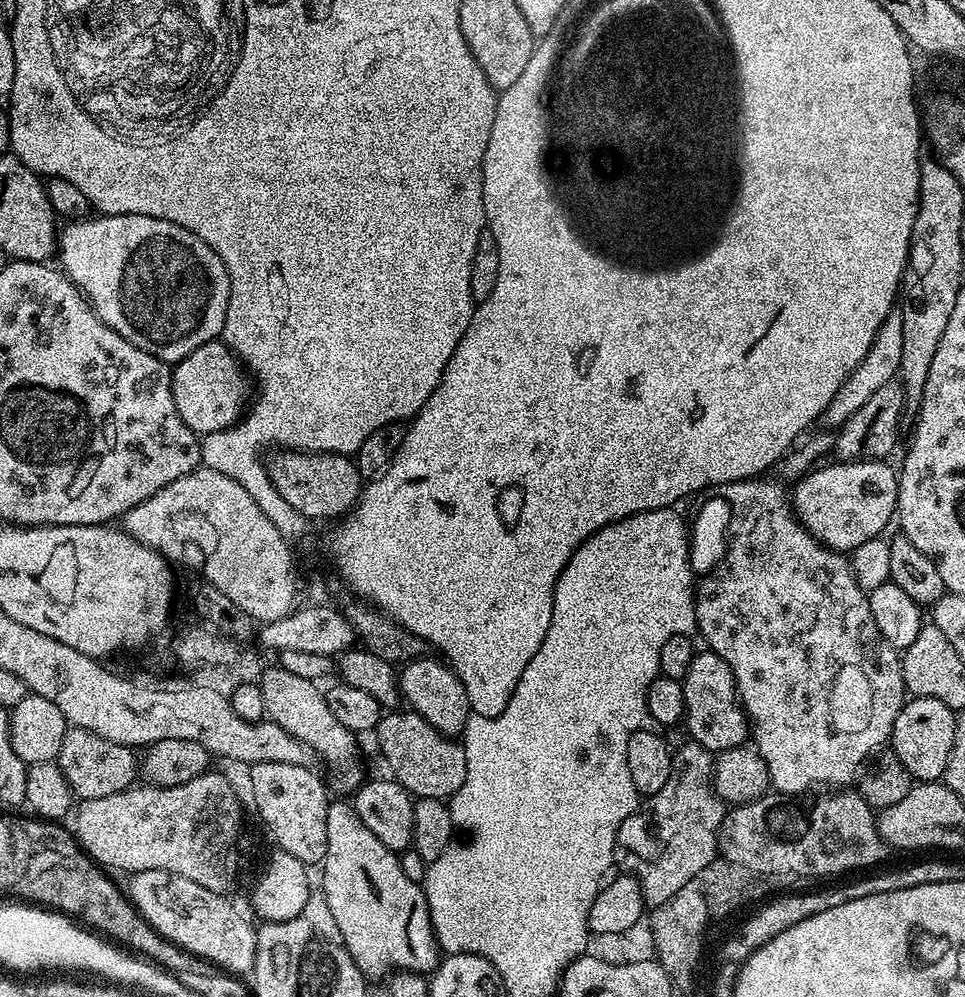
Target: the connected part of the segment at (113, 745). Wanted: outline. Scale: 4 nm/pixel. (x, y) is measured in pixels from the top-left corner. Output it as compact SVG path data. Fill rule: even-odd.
M69 727L62 738L58 763L73 797L80 800L106 798L106 794L118 794L133 787L138 780L138 756L133 749L118 742L110 742L85 728Z

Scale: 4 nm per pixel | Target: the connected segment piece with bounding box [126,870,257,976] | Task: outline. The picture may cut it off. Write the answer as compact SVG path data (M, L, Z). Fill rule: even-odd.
M146 870L137 872L126 884L126 892L137 910L143 914L147 922L160 936L174 942L180 948L184 948L195 956L202 957L212 964L218 965L226 972L244 976L251 971L256 963L257 938L254 924L250 924L247 918L228 901L227 895L206 890L206 886L198 886L198 882L190 882L190 878L182 878L173 872L166 870Z

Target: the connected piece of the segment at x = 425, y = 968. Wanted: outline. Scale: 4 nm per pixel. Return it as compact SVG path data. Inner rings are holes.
M329 803L326 810L326 854L322 861L324 871L324 894L334 922L338 924L342 947L350 954L358 970L366 978L387 977L399 971L428 974L442 959L437 947L435 931L432 928L430 910L424 897L424 889L410 882L400 865L400 856L391 852L370 830L366 830L362 818L352 808L351 803Z

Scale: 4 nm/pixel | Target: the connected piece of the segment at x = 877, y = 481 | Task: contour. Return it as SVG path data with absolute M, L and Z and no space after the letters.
M845 460L835 463L817 466L807 476L795 481L790 492L790 503L797 520L814 539L828 548L833 548L835 552L851 554L858 546L862 546L862 542L877 539L883 533L880 531L891 520L893 523L900 481L897 469L891 468L884 460Z

